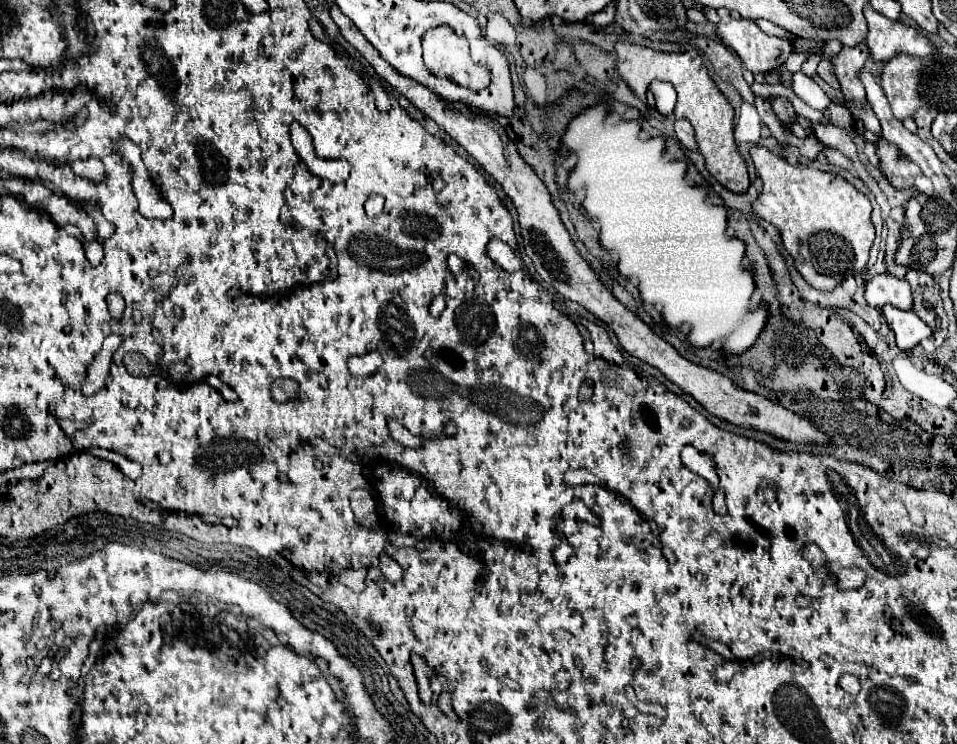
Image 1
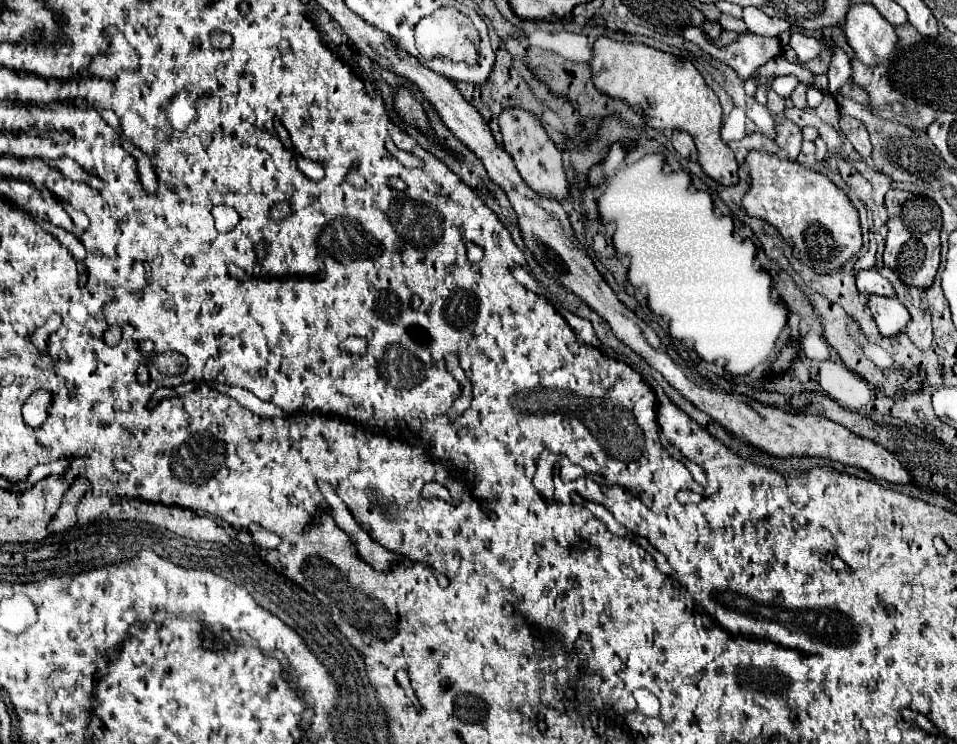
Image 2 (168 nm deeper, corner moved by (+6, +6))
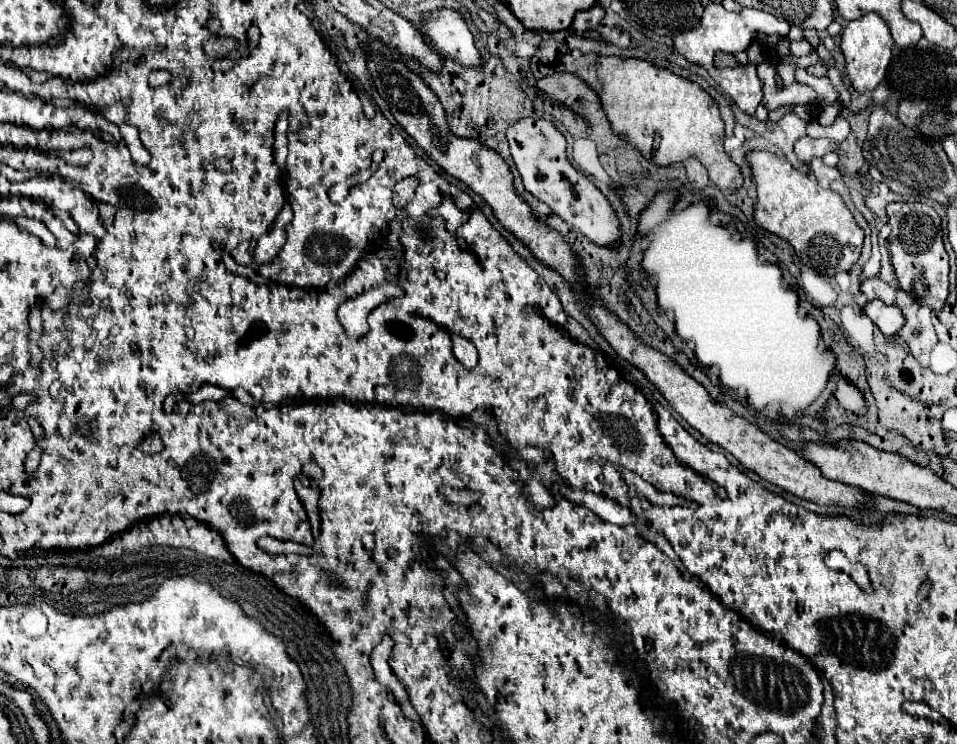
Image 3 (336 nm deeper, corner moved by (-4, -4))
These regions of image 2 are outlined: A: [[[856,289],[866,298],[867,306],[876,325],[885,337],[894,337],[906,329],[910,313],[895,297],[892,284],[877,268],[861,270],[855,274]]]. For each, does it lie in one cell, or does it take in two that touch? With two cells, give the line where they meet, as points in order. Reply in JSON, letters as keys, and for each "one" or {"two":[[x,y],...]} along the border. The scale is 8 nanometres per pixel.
{"A":{"two":[[894,297],[871,293],[866,298]]}}

